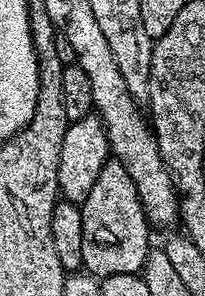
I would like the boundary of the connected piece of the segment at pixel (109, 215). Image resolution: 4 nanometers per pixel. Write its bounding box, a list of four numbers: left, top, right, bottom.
[80,158,150,278]

